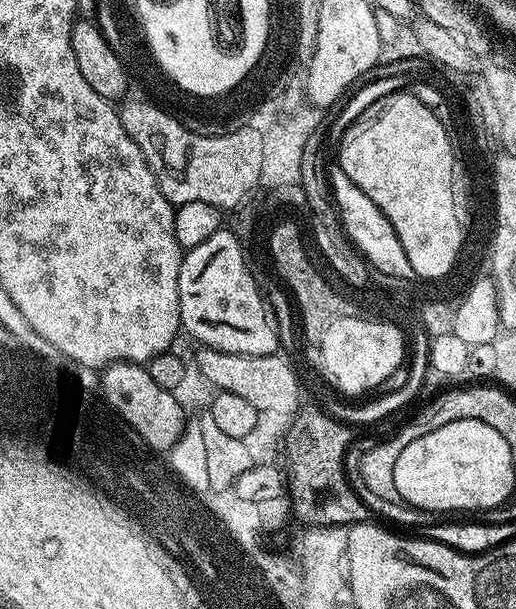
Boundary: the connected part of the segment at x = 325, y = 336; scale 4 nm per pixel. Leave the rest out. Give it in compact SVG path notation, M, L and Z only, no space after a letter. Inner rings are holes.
M359 314L342 317L326 327L319 336L320 363L328 374L328 379L344 395L367 396L394 369L405 366L405 332L392 327L377 326L374 317L360 319Z

